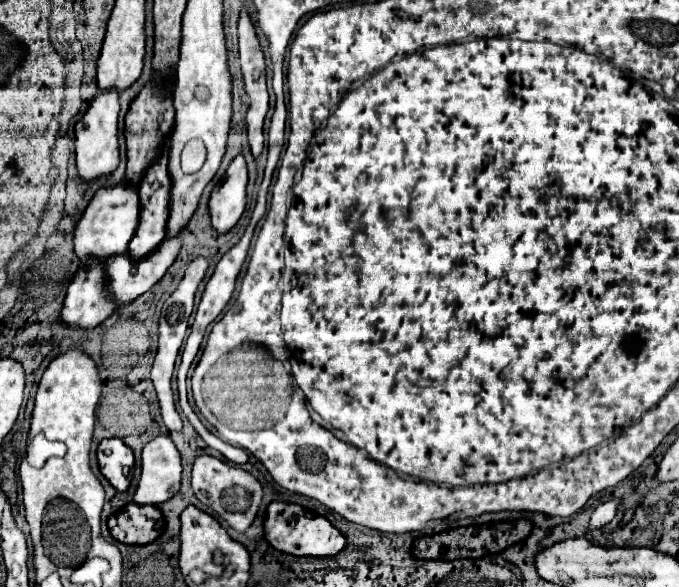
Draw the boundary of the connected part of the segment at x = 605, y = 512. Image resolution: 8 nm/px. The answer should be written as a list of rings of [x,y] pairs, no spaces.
[[[604,502],[604,504],[600,504],[600,506],[592,512],[590,528],[602,528],[602,526],[606,526],[606,524],[614,518],[616,508],[618,508],[618,502]]]

